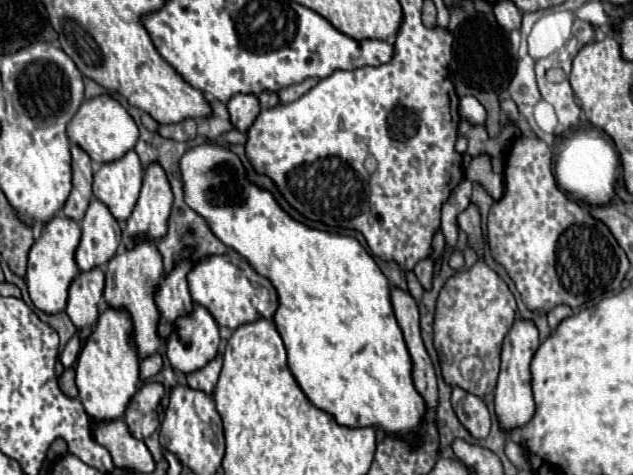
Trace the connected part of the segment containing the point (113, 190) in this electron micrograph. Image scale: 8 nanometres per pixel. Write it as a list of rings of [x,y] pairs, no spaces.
[[[134,150],[122,158],[102,164],[94,174],[94,196],[102,200],[116,220],[126,220],[140,194],[142,162]]]

